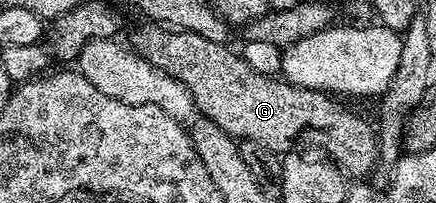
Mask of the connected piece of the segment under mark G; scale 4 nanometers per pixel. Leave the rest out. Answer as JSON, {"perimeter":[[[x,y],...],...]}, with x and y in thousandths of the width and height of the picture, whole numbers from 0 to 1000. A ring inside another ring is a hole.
{"perimeter":[[[335,108],[328,123],[328,138],[317,138],[307,158],[307,202],[303,202],[307,251],[330,281],[349,325],[376,345],[394,384],[413,399],[440,463],[447,537],[470,586],[505,621],[505,640],[514,640],[539,690],[596,700],[596,719],[647,759],[665,729],[663,709],[681,670],[711,650],[713,700],[748,729],[745,764],[796,872],[839,877],[830,867],[844,862],[856,837],[858,803],[862,813],[869,803],[872,754],[860,616],[846,611],[844,596],[800,552],[798,537],[782,532],[775,517],[782,507],[764,468],[690,433],[665,414],[654,384],[596,365],[587,345],[578,345],[578,325],[569,325],[562,286],[539,241],[534,256],[518,217],[498,217],[477,187],[459,187],[459,167],[401,148],[351,108]]]}

